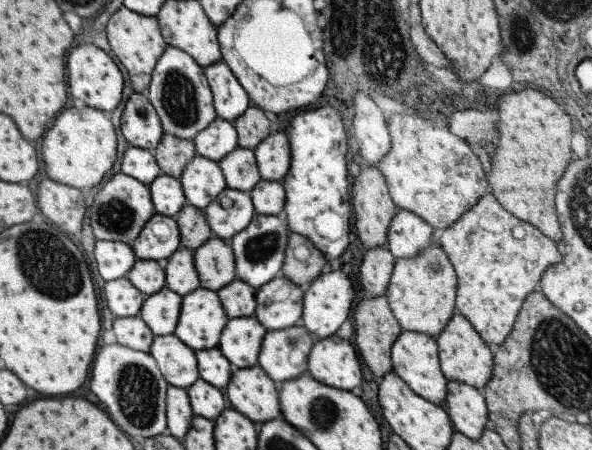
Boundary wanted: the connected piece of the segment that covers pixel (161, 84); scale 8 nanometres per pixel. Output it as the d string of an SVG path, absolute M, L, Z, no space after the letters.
M172 45L166 46L151 73L150 83L144 94L154 107L164 134L192 139L217 117L203 68L188 53Z

